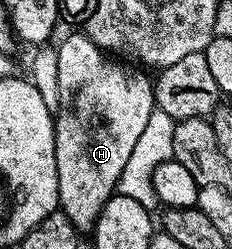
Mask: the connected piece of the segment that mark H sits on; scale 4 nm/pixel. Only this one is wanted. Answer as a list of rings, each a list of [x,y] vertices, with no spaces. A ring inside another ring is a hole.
[[[86,33],[65,36],[57,43],[57,50],[60,109],[54,120],[59,207],[80,233],[87,233],[94,228],[97,217],[112,195],[116,194],[121,169],[125,169],[125,164],[132,156],[133,145],[140,140],[148,124],[149,113],[156,109],[155,85],[146,70],[136,69],[118,58],[109,57],[108,52],[101,50]]]

